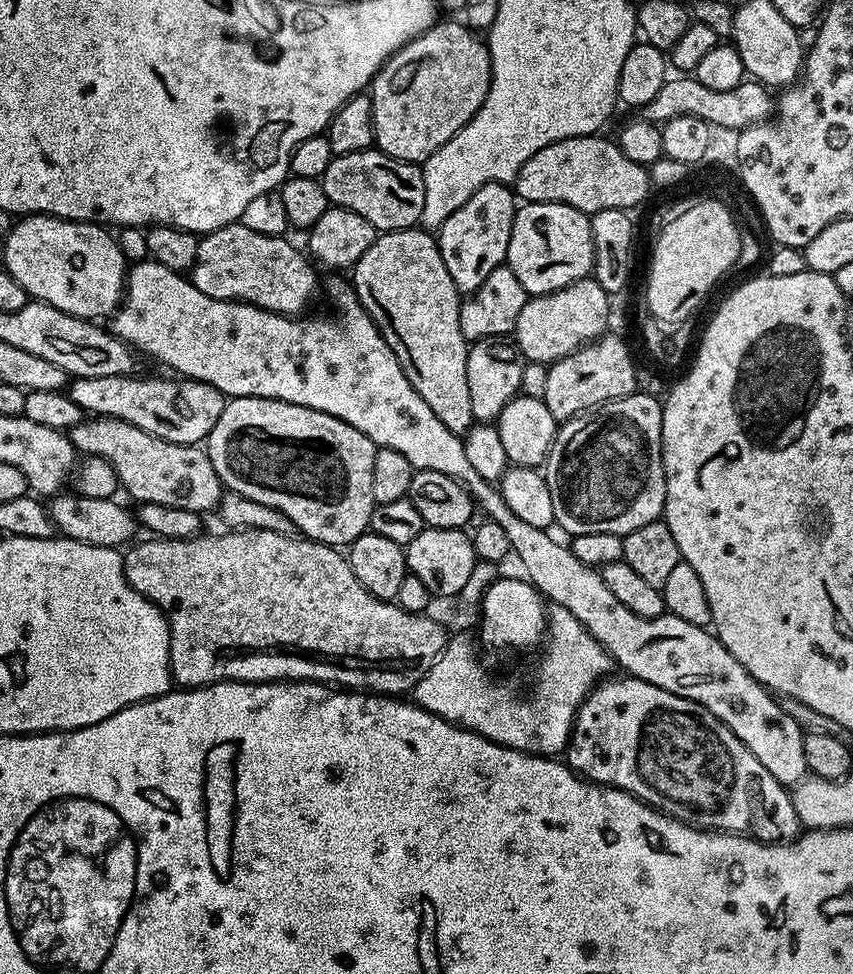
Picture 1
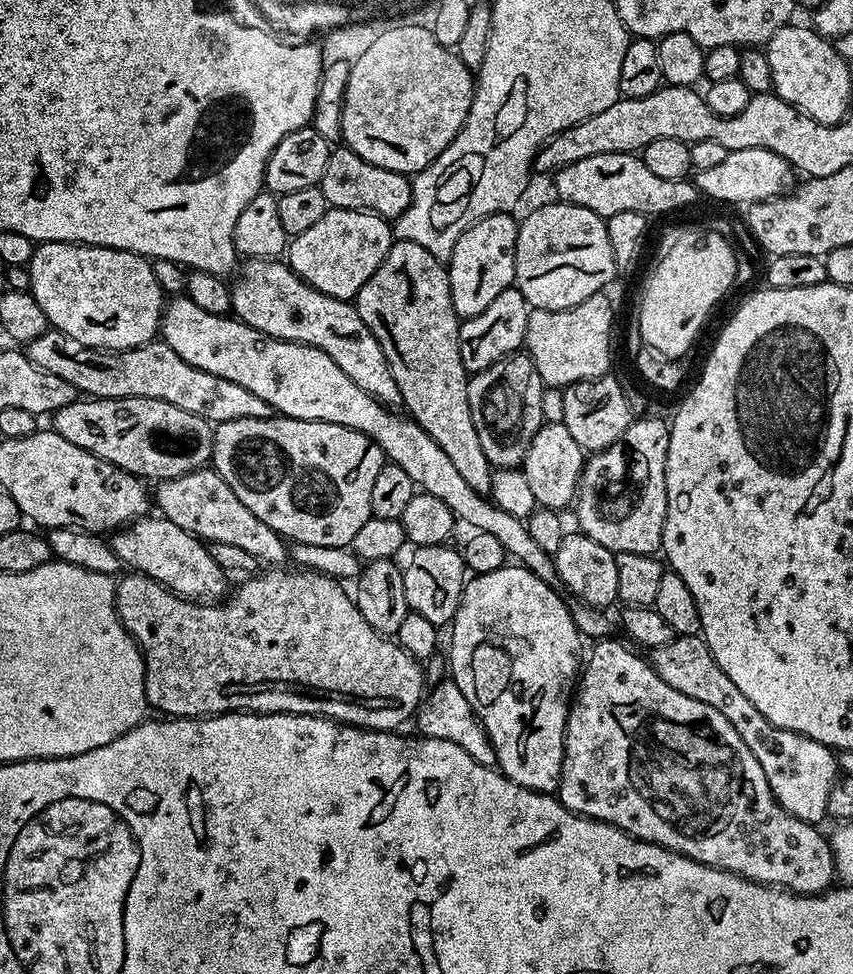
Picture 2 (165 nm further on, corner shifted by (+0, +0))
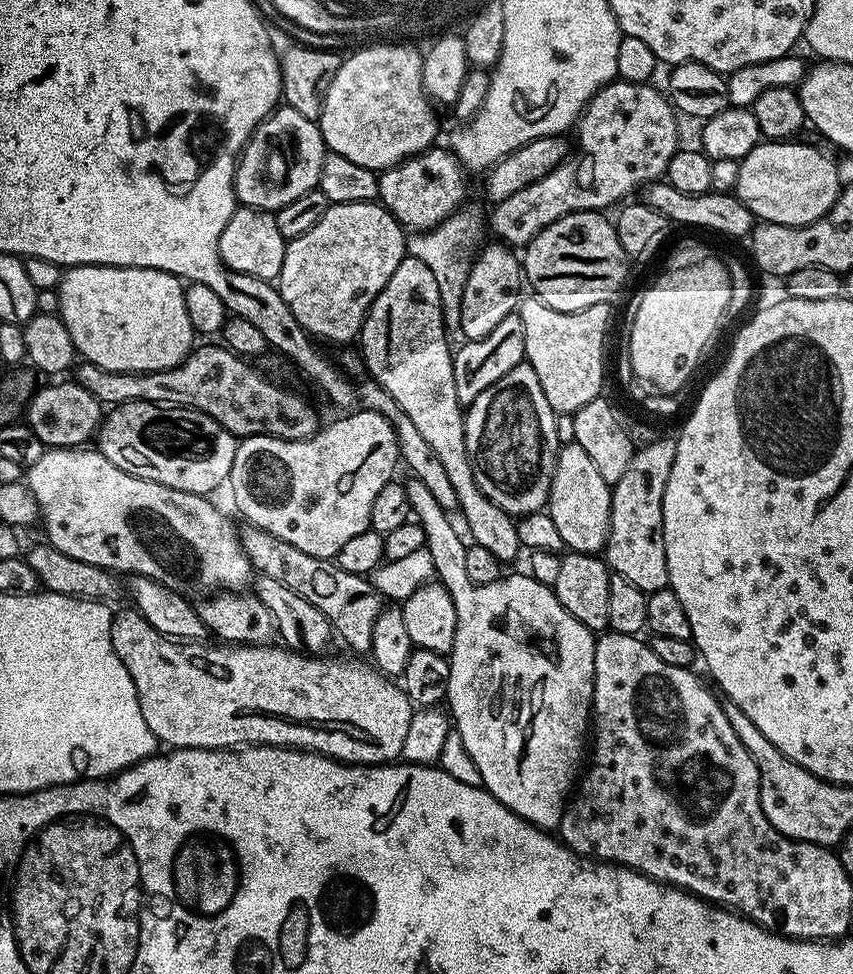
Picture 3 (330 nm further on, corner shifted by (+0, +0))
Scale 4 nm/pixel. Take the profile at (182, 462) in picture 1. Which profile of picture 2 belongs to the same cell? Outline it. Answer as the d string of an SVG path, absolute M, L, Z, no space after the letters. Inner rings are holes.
M205 466L178 478L161 480L155 488L154 504L160 507L157 508L159 515L174 522L174 526L182 526L182 530L191 536L199 536L201 540L213 544L227 542L230 546L239 546L249 554L254 554L264 566L280 566L289 559L288 544L284 537L270 530L266 522L250 514L250 510L238 502L238 494L230 490L228 483L218 475L215 468Z

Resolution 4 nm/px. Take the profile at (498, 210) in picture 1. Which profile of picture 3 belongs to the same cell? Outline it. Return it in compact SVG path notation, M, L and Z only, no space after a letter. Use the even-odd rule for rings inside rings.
M491 242L484 249L481 247L475 253L474 259L471 261L468 269L468 277L466 278L466 294L462 294L462 334L464 340L477 340L478 338L486 338L486 334L490 334L490 330L494 330L498 326L498 322L502 322L502 318L513 315L517 311L518 305L522 299L520 293L520 284L522 288L522 260L519 255L516 256L511 247L503 242Z

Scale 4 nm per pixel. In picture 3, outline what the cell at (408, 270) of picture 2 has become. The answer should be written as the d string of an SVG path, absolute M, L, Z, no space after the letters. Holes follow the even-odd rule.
M410 255L398 262L398 270L390 274L390 282L382 286L366 314L360 328L359 344L364 364L368 367L367 375L381 384L398 406L402 406L406 418L414 422L430 450L438 454L454 485L454 494L458 494L458 512L464 515L464 524L472 535L471 543L490 550L490 554L502 562L521 555L516 520L502 510L502 506L494 506L494 502L478 490L478 482L474 482L474 470L466 450L465 409L458 402L458 390L454 390L454 349L448 345L442 322L438 281L426 262L418 262L418 258Z

